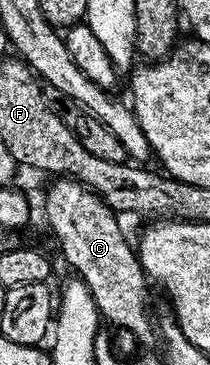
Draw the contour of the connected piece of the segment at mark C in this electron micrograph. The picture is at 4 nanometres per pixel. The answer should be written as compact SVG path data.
M60 176L48 190L48 195L44 198L44 214L48 217L48 226L56 233L56 238L60 241L60 250L64 253L64 258L73 266L75 277L81 278L90 288L90 296L94 296L96 311L105 323L112 326L125 326L128 330L133 330L144 342L155 343L158 338L154 329L154 318L148 315L148 286L149 279L140 266L140 255L130 243L124 239L124 230L120 227L121 219L115 210L112 210L99 194L83 186L75 178Z

